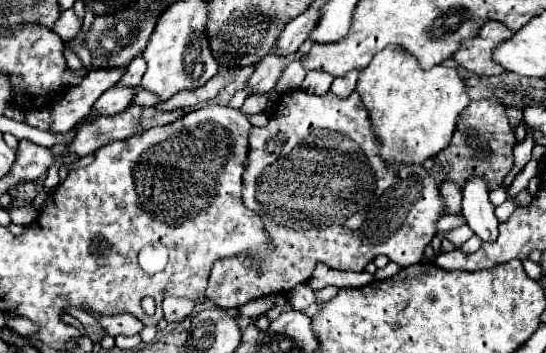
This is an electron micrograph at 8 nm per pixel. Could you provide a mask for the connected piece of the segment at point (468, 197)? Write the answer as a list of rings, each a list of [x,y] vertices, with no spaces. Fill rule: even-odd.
[[[468,179],[462,187],[462,215],[468,227],[486,243],[498,237],[498,219],[494,215],[494,205],[488,201],[488,187],[484,179]]]

